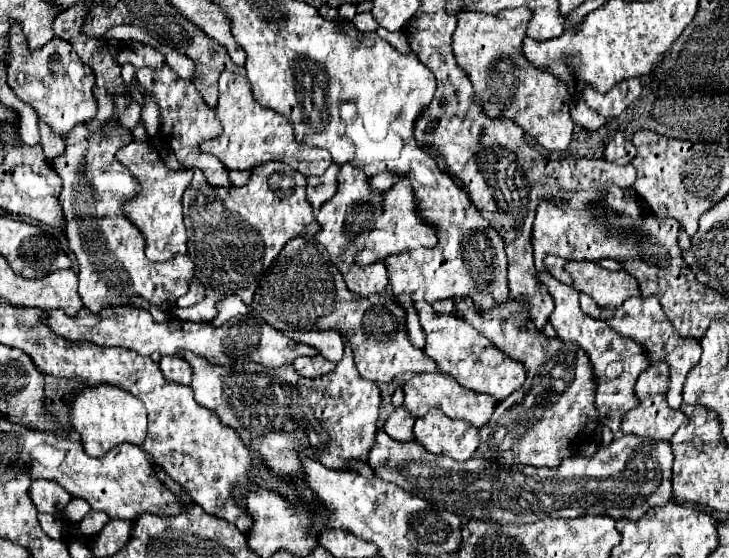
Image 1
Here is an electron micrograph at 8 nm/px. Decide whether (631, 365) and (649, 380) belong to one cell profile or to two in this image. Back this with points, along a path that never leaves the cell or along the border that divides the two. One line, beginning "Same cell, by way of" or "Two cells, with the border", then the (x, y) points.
Two cells, with the border (620, 433), (622, 421), (626, 413), (640, 404), (640, 400), (635, 394), (638, 377), (644, 371), (647, 371), (651, 364)

